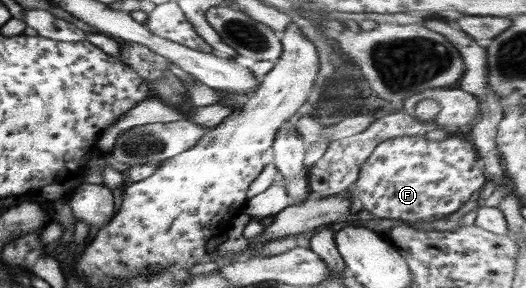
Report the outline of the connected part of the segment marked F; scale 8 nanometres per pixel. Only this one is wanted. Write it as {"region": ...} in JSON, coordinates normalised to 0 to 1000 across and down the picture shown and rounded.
{"region":[[[751,476],[713,510],[698,559],[686,573],[669,653],[658,660],[658,681],[677,715],[671,736],[677,736],[679,753],[671,747],[673,760],[759,760],[789,785],[795,771],[831,767],[844,747],[865,740],[924,628],[911,538],[895,490],[876,476],[850,476],[846,490],[812,490],[808,476]]]}

